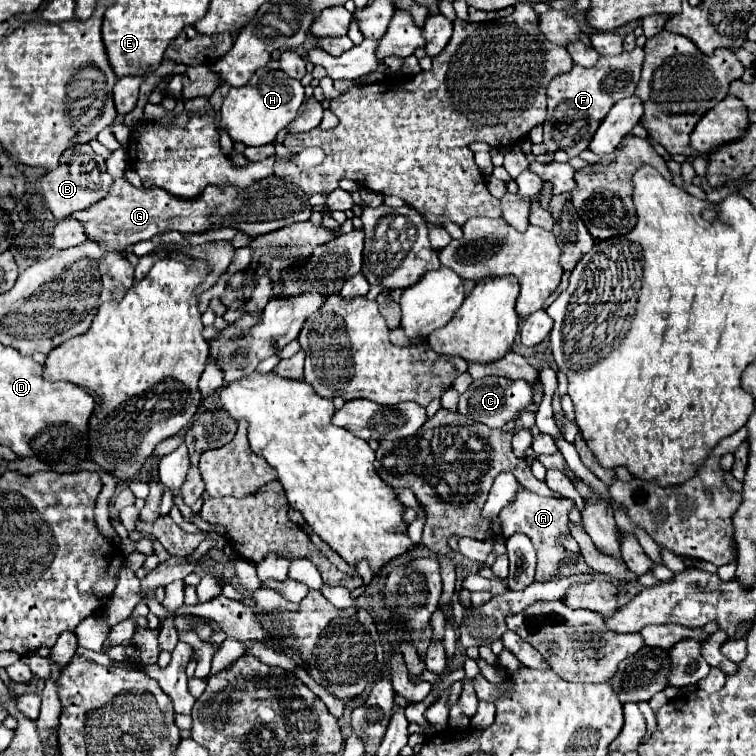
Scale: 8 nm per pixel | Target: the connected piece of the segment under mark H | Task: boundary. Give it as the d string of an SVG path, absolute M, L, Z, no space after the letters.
M259 68L245 86L229 90L221 106L221 122L233 142L243 142L245 146L271 144L277 132L283 130L297 116L303 100L305 92L299 80L289 78L281 70Z

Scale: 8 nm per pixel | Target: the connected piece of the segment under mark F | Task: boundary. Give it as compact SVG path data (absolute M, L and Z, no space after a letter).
M635 46L631 52L621 52L617 56L601 56L599 62L593 68L583 68L583 66L573 66L571 72L567 74L559 74L551 80L549 88L547 88L547 100L549 100L549 110L547 110L547 118L543 122L543 144L547 146L547 154L553 154L557 150L565 150L571 158L577 156L581 150L587 148L589 140L593 138L595 130L599 128L599 124L603 122L603 118L607 116L609 108L623 98L633 96L635 86L639 82L639 72L641 72L641 64L643 64L643 48Z

